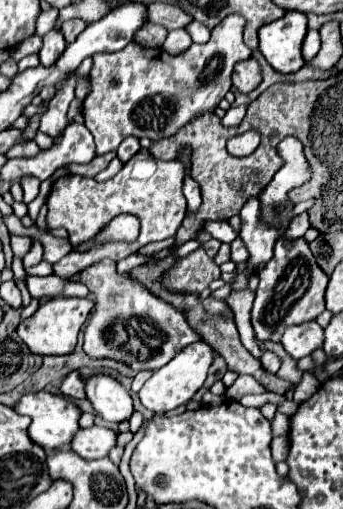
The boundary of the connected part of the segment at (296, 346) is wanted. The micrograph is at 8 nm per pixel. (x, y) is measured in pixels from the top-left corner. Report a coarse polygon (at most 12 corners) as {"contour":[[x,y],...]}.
{"contour":[[316,322],[288,326],[282,336],[286,352],[298,360],[324,342]]}

